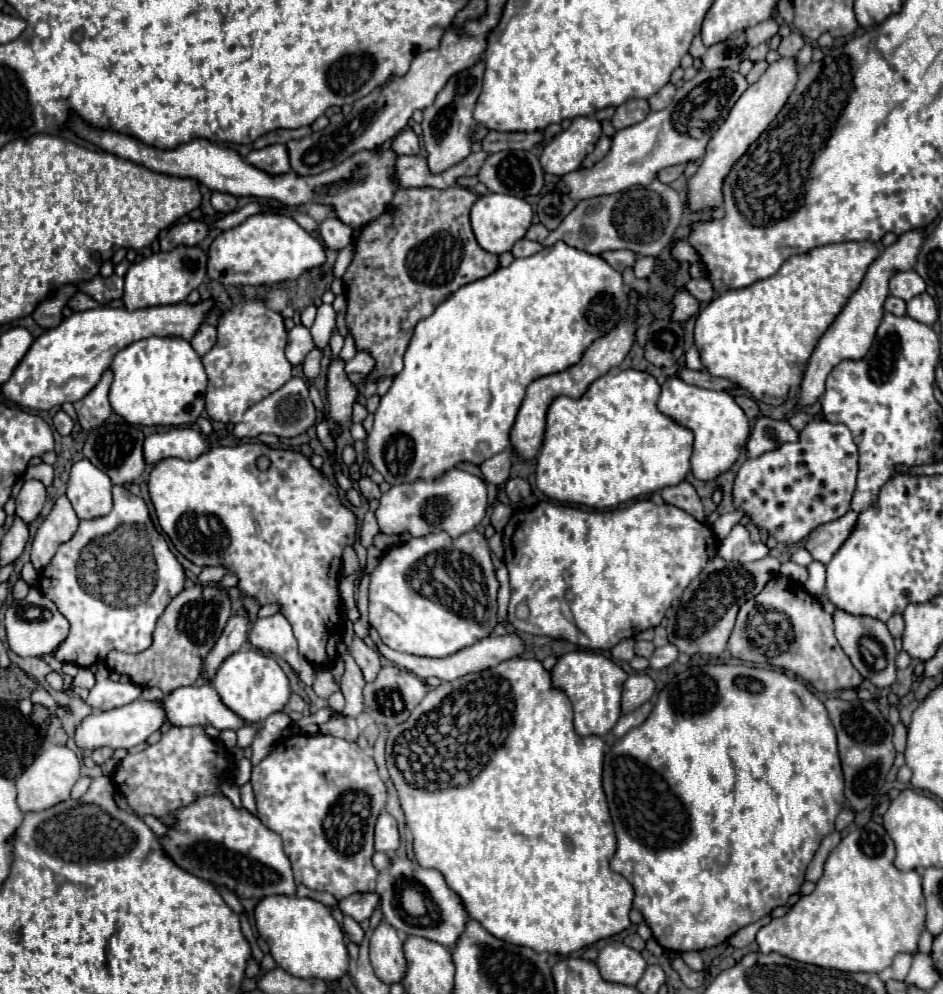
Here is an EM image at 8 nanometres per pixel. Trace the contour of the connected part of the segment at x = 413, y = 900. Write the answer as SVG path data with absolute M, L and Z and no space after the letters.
M398 857L390 861L388 881L382 891L382 913L386 923L390 923L394 929L404 931L406 935L416 935L436 941L448 949L452 949L454 943L458 943L458 935L462 935L462 927L466 927L466 919L468 919L466 905L446 885L440 871L424 869L416 861L398 859Z

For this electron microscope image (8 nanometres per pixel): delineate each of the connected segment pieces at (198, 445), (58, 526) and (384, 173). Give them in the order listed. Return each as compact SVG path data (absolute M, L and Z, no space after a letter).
M174 427L164 433L154 433L144 439L144 459L148 465L156 465L162 459L196 459L210 449L210 437L190 427Z
M58 497L50 515L40 525L34 541L32 541L32 565L40 573L42 567L50 563L50 559L56 555L58 547L74 537L74 531L78 529L78 517L68 501L68 497Z
M78 117L70 121L70 129L74 129L80 137L88 139L90 143L102 147L104 151L118 155L122 159L128 159L132 163L138 163L150 171L174 175L174 177L188 177L196 179L202 185L206 185L212 191L222 191L230 195L254 195L254 197L268 197L278 199L284 205L304 205L304 203L324 203L332 205L338 219L346 225L360 227L362 223L368 223L382 215L384 207L392 201L396 185L392 183L396 153L394 151L360 151L352 157L348 157L338 167L332 167L328 171L322 171L314 177L298 177L292 171L284 175L268 175L250 163L246 163L236 151L210 143L206 139L194 139L192 143L182 143L180 147L172 151L162 151L156 147L148 147L128 135L120 135L114 131L96 131L84 125Z

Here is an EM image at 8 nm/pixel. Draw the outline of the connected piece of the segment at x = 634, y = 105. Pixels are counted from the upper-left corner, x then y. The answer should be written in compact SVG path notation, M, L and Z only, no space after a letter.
M630 99L616 109L616 113L612 117L612 125L616 129L624 129L624 127L640 123L642 119L646 119L648 113L650 113L650 107L648 107L646 99Z

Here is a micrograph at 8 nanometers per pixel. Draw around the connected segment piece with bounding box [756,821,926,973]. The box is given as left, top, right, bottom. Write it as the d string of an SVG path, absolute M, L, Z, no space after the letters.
M870 821L866 827L850 831L840 845L828 855L824 863L824 875L816 883L816 889L810 895L800 897L800 901L778 919L772 919L764 925L756 943L762 953L780 953L800 963L810 963L826 969L838 971L866 971L880 973L890 967L896 953L916 953L920 933L926 929L926 907L922 899L922 877L916 871L900 871L892 865L894 843L876 821Z

